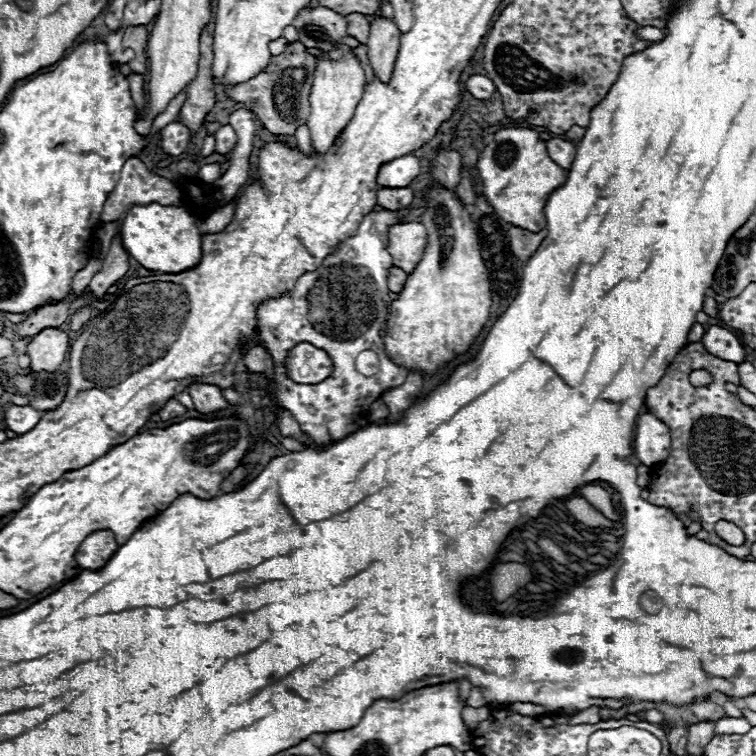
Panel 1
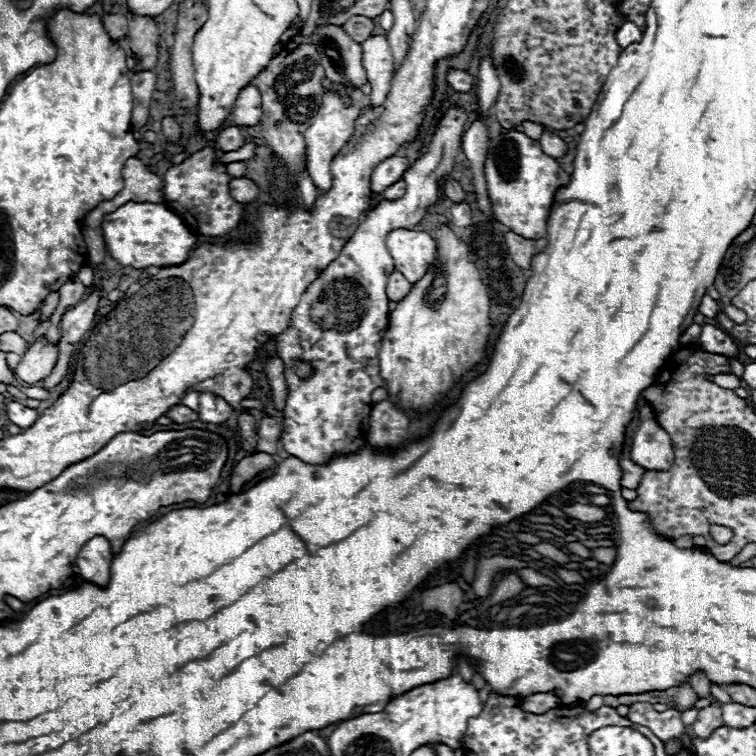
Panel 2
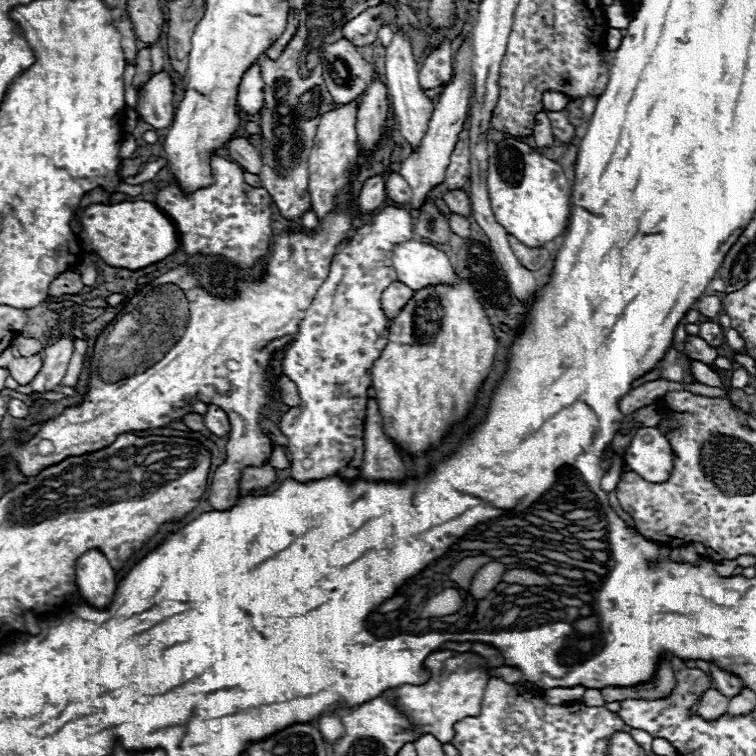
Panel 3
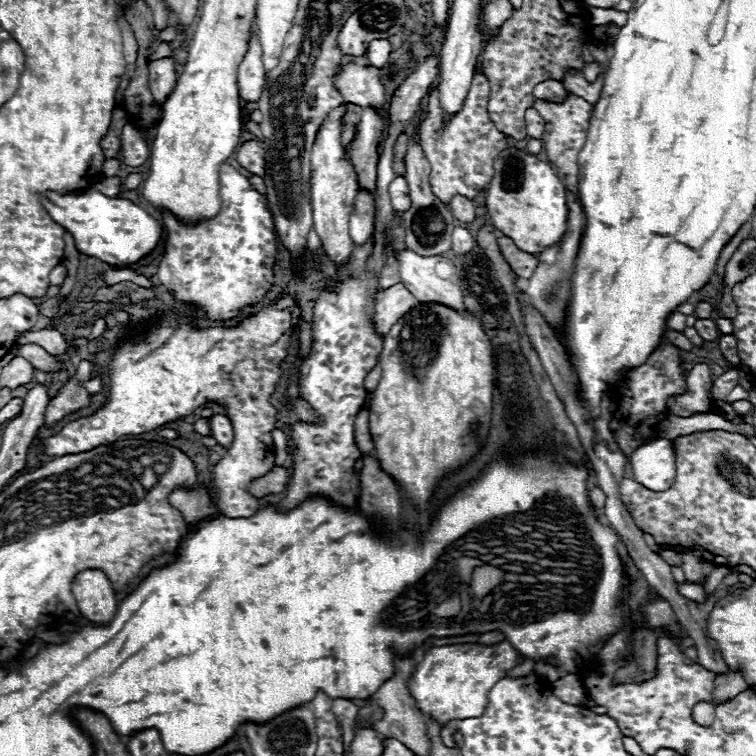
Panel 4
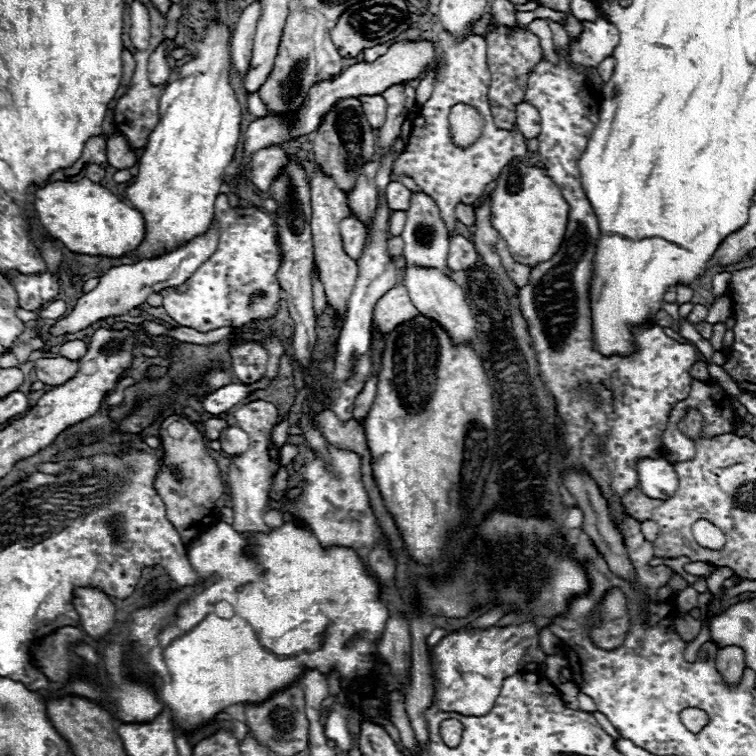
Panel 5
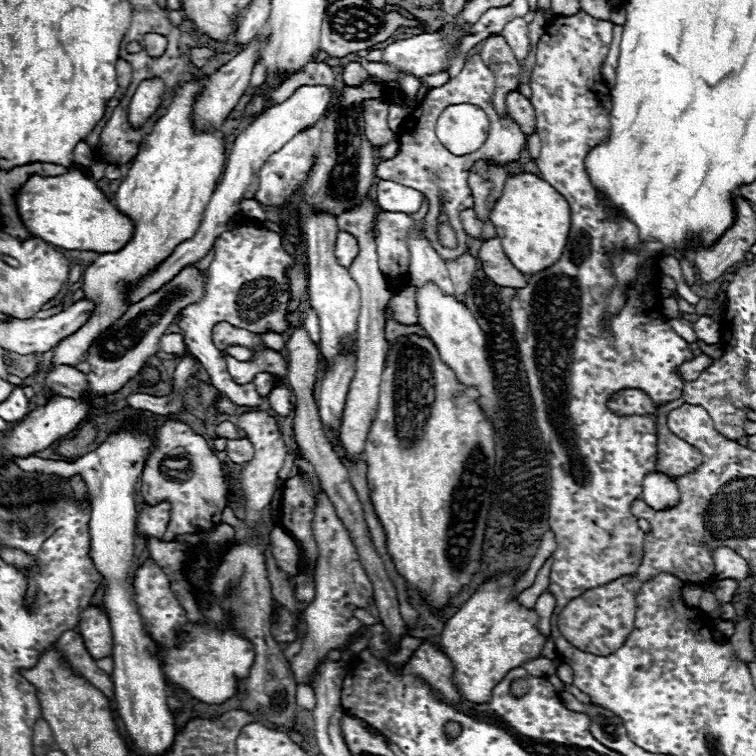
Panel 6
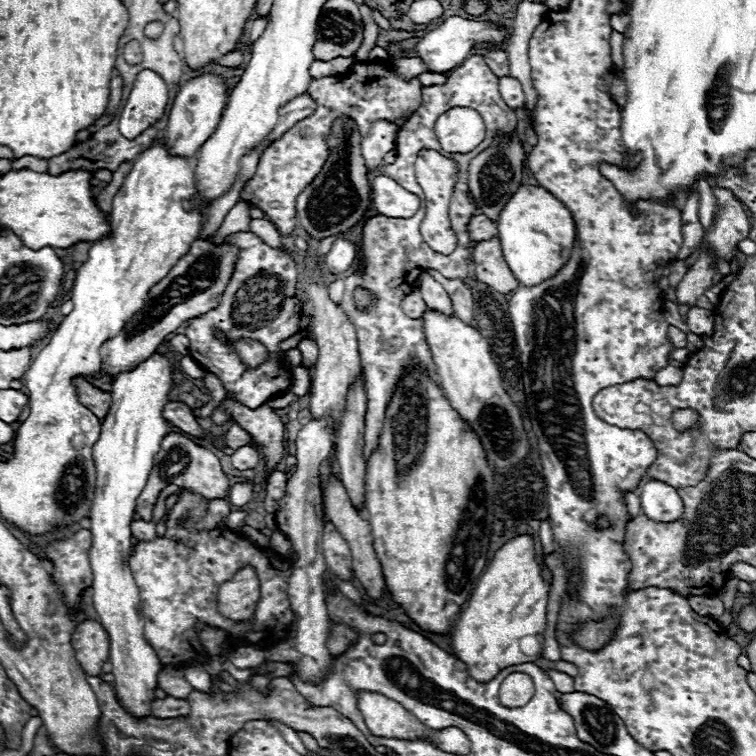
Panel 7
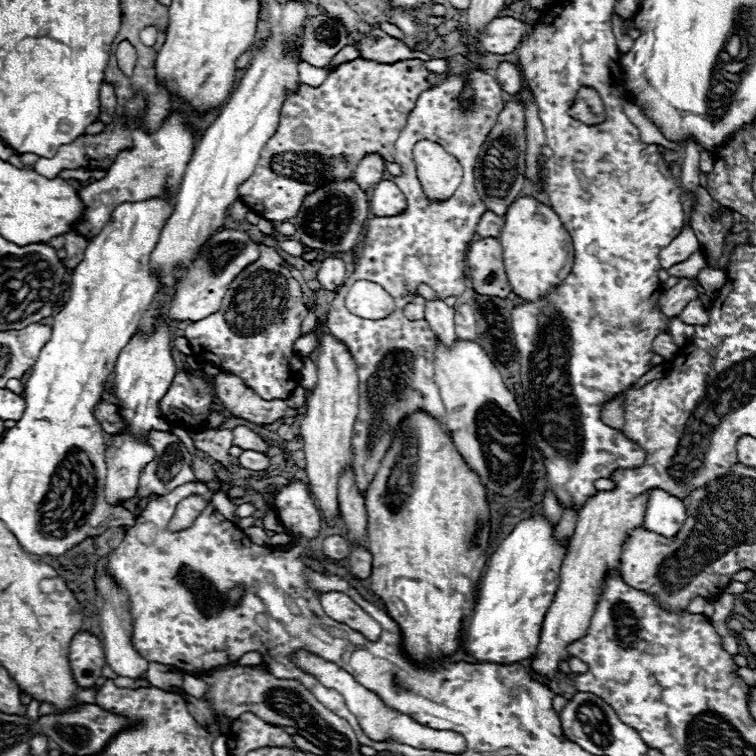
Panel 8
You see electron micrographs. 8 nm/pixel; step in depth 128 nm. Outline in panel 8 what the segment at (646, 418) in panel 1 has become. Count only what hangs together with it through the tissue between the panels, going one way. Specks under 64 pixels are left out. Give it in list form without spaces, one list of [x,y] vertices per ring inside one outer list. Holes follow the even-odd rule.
[[[652,488],[648,496],[646,516],[644,516],[644,528],[652,530],[656,534],[662,534],[666,538],[676,536],[682,528],[684,520],[688,518],[686,506],[680,498],[668,494],[662,488]]]

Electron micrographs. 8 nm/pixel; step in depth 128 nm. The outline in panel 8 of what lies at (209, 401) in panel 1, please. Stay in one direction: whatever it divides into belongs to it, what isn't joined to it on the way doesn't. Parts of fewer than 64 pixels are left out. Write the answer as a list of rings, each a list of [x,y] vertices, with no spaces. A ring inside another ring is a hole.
[[[244,450],[238,458],[236,458],[236,464],[240,468],[248,468],[248,470],[266,470],[270,460],[268,456],[260,454],[260,452],[254,452],[254,450]]]

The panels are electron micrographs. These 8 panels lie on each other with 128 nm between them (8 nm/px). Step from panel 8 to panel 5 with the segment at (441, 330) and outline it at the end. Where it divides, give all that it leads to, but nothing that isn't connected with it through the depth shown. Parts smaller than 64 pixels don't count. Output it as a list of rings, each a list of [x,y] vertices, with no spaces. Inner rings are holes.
[[[412,192],[412,202],[410,208],[406,210],[408,218],[404,224],[404,232],[402,232],[402,242],[404,242],[404,256],[406,256],[406,264],[418,264],[418,266],[426,266],[426,268],[438,268],[444,274],[450,274],[450,268],[446,266],[446,258],[448,258],[448,228],[440,216],[440,210],[436,206],[436,202],[420,192]]]

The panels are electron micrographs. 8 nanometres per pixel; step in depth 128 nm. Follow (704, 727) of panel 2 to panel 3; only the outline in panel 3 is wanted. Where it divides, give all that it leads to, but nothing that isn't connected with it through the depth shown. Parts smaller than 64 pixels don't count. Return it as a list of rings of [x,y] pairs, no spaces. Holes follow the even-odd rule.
[[[706,690],[702,696],[702,702],[696,708],[698,710],[696,714],[704,720],[716,720],[726,712],[728,702],[730,700],[726,696],[722,696],[718,690]]]

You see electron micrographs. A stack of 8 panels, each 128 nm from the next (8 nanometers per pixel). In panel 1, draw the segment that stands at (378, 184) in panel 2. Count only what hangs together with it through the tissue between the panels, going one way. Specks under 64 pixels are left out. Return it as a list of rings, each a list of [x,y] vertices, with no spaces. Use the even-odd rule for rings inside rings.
[[[406,154],[382,164],[378,172],[380,186],[408,186],[420,174],[420,162],[416,156]]]

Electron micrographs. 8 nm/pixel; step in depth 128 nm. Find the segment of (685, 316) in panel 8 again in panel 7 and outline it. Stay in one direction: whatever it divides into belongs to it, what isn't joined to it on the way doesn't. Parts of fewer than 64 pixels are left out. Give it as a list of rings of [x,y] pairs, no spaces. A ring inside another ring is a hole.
[[[692,308],[688,312],[688,330],[696,330],[698,336],[714,334],[714,314],[706,308]]]

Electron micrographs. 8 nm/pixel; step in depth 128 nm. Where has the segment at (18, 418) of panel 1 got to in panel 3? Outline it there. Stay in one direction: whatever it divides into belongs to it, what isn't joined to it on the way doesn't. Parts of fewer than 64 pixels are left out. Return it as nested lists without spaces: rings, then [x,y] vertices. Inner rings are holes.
[[[12,398],[12,400],[8,400],[6,408],[8,408],[8,414],[14,418],[26,418],[28,416],[28,406],[22,400]]]

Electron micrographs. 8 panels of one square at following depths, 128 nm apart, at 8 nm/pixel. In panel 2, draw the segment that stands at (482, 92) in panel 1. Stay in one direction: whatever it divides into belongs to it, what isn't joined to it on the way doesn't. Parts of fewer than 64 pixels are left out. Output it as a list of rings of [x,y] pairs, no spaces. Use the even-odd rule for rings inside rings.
[[[450,70],[446,80],[452,84],[452,88],[456,92],[470,92],[476,86],[476,78],[468,72],[460,72],[460,70]]]

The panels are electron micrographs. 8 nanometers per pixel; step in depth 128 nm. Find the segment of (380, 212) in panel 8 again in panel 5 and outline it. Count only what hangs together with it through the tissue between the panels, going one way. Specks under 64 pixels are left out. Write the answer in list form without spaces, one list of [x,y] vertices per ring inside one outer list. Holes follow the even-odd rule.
[[[390,182],[386,188],[386,198],[388,198],[388,206],[392,210],[408,210],[410,206],[410,196],[412,192],[402,186],[400,182]]]

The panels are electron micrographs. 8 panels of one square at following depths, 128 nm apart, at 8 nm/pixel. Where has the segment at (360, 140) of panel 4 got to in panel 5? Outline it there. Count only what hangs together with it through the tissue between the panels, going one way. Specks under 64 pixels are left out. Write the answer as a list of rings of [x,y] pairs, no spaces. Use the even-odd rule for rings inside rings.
[[[376,161],[365,162],[360,170],[360,178],[358,178],[354,190],[350,192],[350,208],[366,224],[366,228],[370,226],[370,220],[378,206],[378,188],[376,188],[375,176],[379,166]]]

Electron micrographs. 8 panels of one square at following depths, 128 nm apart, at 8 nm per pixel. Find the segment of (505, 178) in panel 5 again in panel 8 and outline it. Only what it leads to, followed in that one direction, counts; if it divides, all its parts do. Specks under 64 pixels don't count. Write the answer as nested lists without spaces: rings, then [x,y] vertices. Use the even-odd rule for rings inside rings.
[[[520,196],[512,202],[504,216],[500,244],[512,292],[524,300],[538,300],[544,296],[552,286],[564,282],[574,266],[572,236],[564,228],[560,216],[534,196]]]

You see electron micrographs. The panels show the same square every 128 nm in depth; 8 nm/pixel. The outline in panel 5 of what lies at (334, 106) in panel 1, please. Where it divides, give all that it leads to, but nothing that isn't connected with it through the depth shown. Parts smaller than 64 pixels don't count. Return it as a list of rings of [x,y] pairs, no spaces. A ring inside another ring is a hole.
[[[316,168],[310,174],[310,202],[312,202],[312,236],[314,236],[314,262],[320,268],[320,280],[324,282],[324,290],[328,296],[328,302],[334,306],[336,312],[344,314],[346,312],[346,304],[348,298],[354,290],[354,282],[356,282],[356,274],[358,274],[358,266],[356,260],[352,260],[342,246],[342,236],[340,236],[340,222],[344,218],[350,216],[350,206],[348,206],[348,196],[346,192],[342,192],[334,178],[326,176],[320,168]]]

